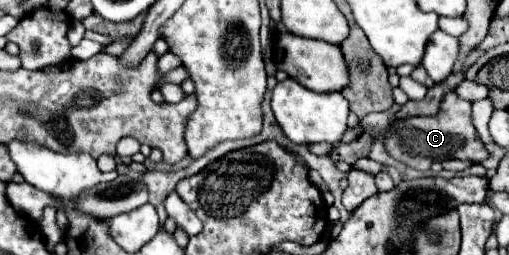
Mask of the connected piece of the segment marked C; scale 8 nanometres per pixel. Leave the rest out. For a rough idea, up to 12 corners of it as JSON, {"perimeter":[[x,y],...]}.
{"perimeter":[[447,92],[437,114],[385,128],[387,154],[405,166],[485,160],[471,102]]}

